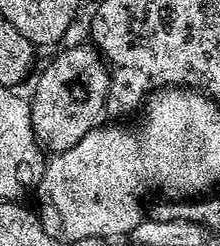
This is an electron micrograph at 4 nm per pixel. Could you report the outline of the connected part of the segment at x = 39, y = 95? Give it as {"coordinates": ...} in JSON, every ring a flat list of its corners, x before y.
{"coordinates":[[93,45,74,46,60,53,43,70,36,82,34,94,30,96,33,132,43,149,57,154,80,142,86,133,99,125,109,92,109,67]]}

